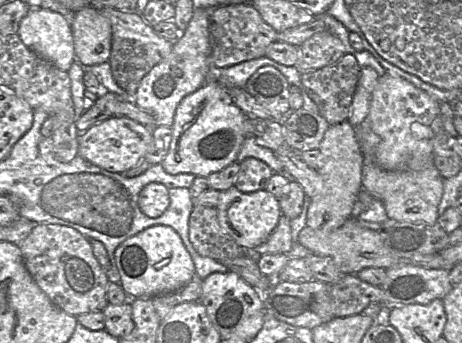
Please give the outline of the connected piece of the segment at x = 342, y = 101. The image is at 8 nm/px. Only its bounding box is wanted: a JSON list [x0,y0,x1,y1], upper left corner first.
[301,53,361,125]

